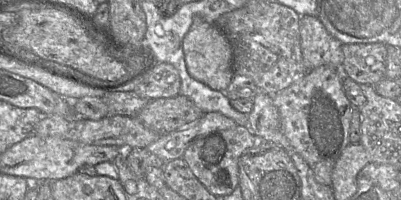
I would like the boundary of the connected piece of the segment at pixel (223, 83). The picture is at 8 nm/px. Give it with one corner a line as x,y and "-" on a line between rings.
195,16
182,40
182,49
189,75
213,90
224,92
233,76
233,52
225,35
215,23

